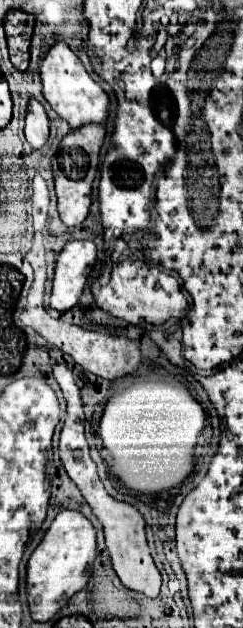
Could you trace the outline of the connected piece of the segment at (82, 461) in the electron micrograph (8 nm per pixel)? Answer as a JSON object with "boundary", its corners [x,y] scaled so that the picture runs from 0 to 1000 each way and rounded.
{"boundary":[[[222,581],[222,600],[263,626],[272,645],[280,645],[280,661],[247,689],[247,731],[255,740],[280,753],[280,760],[313,769],[313,775],[329,779],[329,785],[346,788],[354,801],[370,804],[379,817],[412,826],[420,842],[428,842],[428,858],[436,858],[436,874],[461,893],[461,903],[486,916],[486,922],[502,925],[510,935],[593,944],[601,951],[650,951],[658,944],[658,909],[634,900],[634,890],[617,884],[609,874],[609,861],[601,861],[601,846],[593,846],[593,823],[576,820],[576,814],[527,801],[477,798],[461,795],[403,753],[395,753],[395,737],[379,734],[370,721],[362,721],[362,705],[346,696],[346,651],[337,651],[337,639],[329,639],[329,623],[305,610],[296,591],[272,581]]]}

